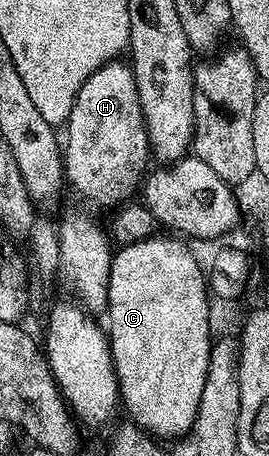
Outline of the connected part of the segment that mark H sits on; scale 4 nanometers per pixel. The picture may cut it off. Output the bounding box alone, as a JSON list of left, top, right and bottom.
[63,60,151,207]

